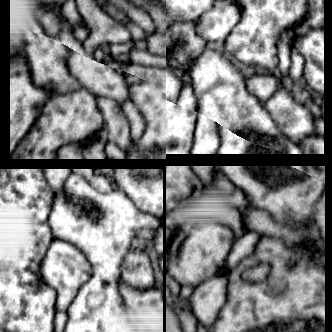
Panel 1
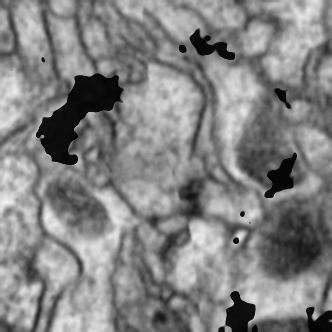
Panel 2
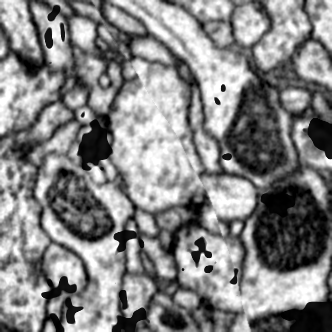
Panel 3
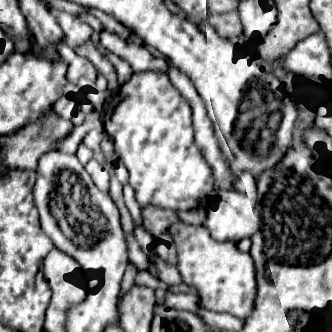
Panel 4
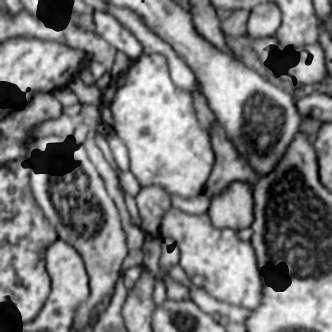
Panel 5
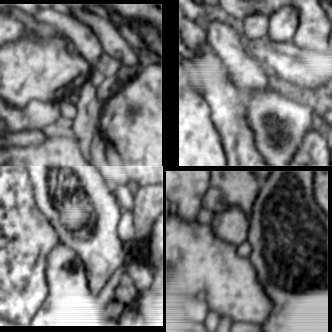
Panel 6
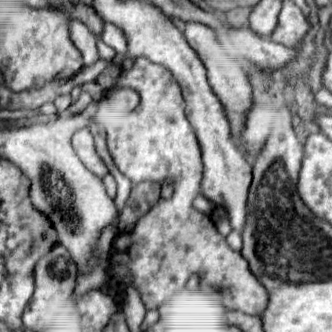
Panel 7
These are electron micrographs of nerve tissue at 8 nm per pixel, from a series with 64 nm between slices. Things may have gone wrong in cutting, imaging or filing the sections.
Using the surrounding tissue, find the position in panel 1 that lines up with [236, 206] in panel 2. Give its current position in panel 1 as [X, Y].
[241, 211]

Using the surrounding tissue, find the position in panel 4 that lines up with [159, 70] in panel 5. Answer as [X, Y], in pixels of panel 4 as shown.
[161, 81]

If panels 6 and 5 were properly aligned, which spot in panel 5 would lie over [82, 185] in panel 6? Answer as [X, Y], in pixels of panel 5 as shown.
[85, 182]

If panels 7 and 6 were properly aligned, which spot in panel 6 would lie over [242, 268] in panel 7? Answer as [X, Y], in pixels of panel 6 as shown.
[256, 277]

